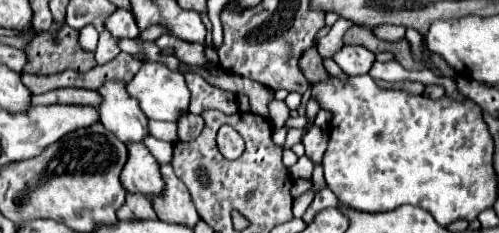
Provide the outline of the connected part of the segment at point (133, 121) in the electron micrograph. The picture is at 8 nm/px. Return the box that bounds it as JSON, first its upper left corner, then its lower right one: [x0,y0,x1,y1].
[100,82,150,144]

